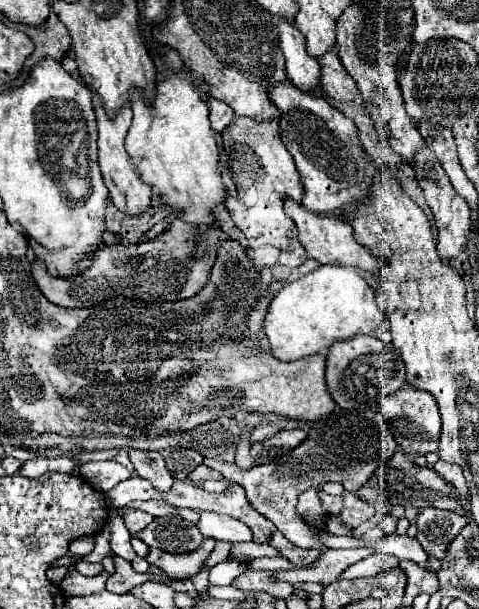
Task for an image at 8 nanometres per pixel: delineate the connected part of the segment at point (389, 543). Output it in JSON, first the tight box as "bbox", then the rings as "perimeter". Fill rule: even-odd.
{"bbox":[367,535,433,573],"perimeter":[[[385,535],[383,539],[373,541],[373,543],[367,543],[367,545],[375,545],[379,551],[391,553],[391,555],[395,555],[397,559],[411,559],[411,561],[415,561],[419,567],[423,567],[425,571],[433,573],[433,569],[429,569],[429,565],[427,565],[429,555],[421,549],[421,545],[417,543],[417,539],[411,539],[411,537],[407,537],[407,535],[405,535],[405,537]]]}

